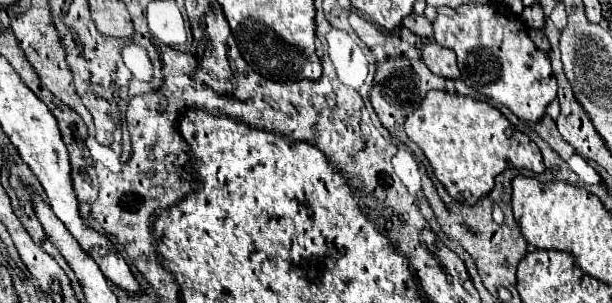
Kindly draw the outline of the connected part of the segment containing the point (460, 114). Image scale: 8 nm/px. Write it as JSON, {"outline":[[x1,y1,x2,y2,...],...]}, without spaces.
{"outline":[[429,91,421,105,405,121,407,137,417,143,433,167,433,175,447,193,467,205,475,205,491,193,495,177,505,169,529,169,543,173,539,147,489,103,447,91]]}

